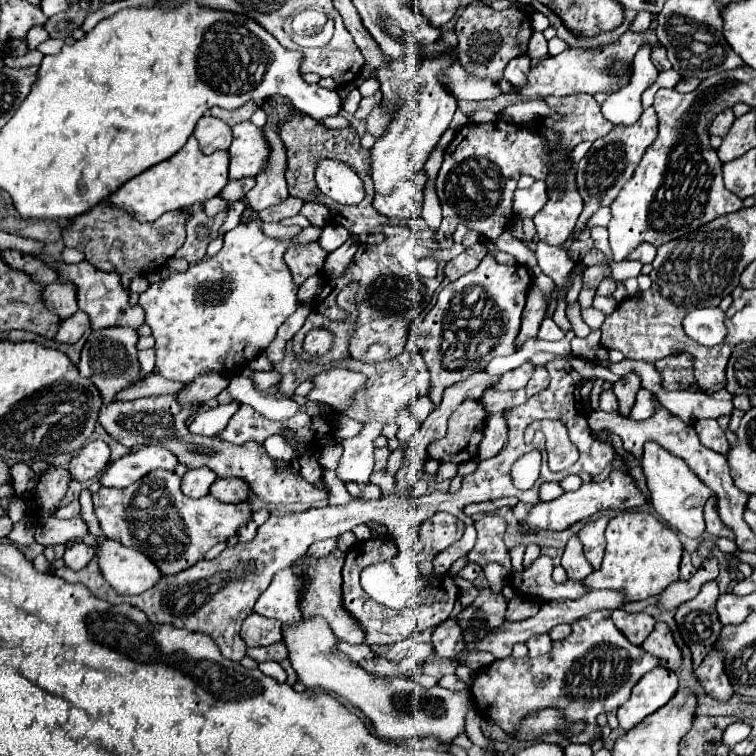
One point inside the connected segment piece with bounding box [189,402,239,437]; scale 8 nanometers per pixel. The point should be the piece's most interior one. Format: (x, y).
(211, 422)

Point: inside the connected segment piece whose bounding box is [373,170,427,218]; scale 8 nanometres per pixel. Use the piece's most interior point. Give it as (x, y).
(406, 201)

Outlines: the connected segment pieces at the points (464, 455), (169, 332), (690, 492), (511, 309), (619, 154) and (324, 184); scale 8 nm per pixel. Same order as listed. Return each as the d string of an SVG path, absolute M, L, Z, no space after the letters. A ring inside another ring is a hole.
M477 400L463 402L449 418L447 434L429 444L427 454L437 462L467 462L475 458L483 438L485 410Z
M247 214L247 222L239 222L237 228L225 234L223 248L217 256L191 264L185 272L173 274L165 282L151 284L141 296L139 304L145 310L147 324L153 330L155 348L157 348L157 362L155 372L167 380L191 382L197 374L207 370L235 370L247 368L249 360L257 358L257 354L275 340L277 328L299 308L297 286L289 274L289 268L283 262L283 252L289 244L297 242L311 242L321 236L319 226L305 228L293 240L277 240L269 238L261 230L261 218L257 214Z
M647 442L643 446L643 462L641 462L647 478L647 488L651 492L651 504L657 514L675 530L687 534L689 538L703 538L705 536L705 522L703 522L703 506L707 498L713 494L701 478L683 462L681 458L667 452L657 442Z
M487 254L475 270L457 278L455 282L449 282L439 292L437 304L425 316L425 320L421 324L421 336L419 336L419 350L423 352L425 364L431 372L433 392L429 392L429 398L433 400L435 406L439 406L441 394L447 386L451 386L459 380L465 380L473 372L481 372L491 358L509 356L515 352L515 340L517 340L517 334L521 328L521 312L523 312L525 298L527 298L531 284L533 284L533 278L531 278L529 268L525 268L521 264L515 264L515 266L499 264L491 254Z
M645 108L635 124L615 126L607 136L601 136L593 142L585 158L581 158L577 164L577 188L585 202L585 208L577 222L577 230L587 224L587 220L597 208L609 206L617 198L625 182L633 176L637 164L641 162L641 156L653 144L655 138L657 138L657 114L653 108Z
M321 158L315 178L321 192L339 204L359 204L363 200L363 182L357 172L341 160Z

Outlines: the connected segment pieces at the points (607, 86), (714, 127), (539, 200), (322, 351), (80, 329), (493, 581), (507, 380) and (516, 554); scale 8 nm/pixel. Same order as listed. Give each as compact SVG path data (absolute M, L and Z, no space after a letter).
M651 28L645 32L627 30L613 44L605 44L605 46L589 48L589 50L569 48L557 56L547 56L545 60L541 60L537 66L531 68L531 72L527 76L527 86L523 90L519 90L519 94L525 100L533 100L533 98L543 98L543 96L569 96L569 94L577 94L577 92L597 94L597 92L621 90L625 84L629 84L629 76L617 74L617 72L613 72L613 68L615 68L615 64L629 66L643 44L649 44L651 48L655 48L659 44L655 30L651 30Z
M729 108L729 110L723 110L721 114L717 114L717 118L713 120L713 124L711 124L711 128L709 128L709 132L711 134L715 134L715 136L725 136L727 132L729 132L729 128L733 126L733 122L735 122L735 116L733 116L733 110Z
M537 180L531 188L517 190L513 200L513 210L519 218L535 216L545 206L545 202L547 202L547 182Z
M313 328L305 340L303 340L303 350L311 356L325 356L333 348L333 332L327 328Z
M77 310L71 318L65 318L65 320L61 322L61 328L59 328L55 340L57 340L57 342L71 342L71 344L73 344L73 342L77 342L89 328L91 328L89 316L85 316L85 312L81 312L81 310Z
M489 563L483 568L483 574L488 581L490 589L495 593L501 592L509 580L507 571L498 563Z
M525 362L519 368L505 372L499 378L499 382L493 384L493 388L495 390L517 390L517 388L523 388L523 386L527 386L527 382L529 382L533 372L535 372L535 366L531 362Z
M515 544L513 548L509 548L509 554L511 554L511 564L515 570L521 570L521 562L523 562L523 554L525 554L525 544Z

